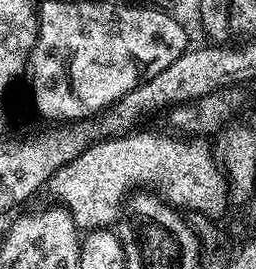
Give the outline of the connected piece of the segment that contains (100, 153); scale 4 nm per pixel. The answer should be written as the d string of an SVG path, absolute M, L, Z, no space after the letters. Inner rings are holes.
M129 131L124 135L113 135L108 139L102 139L100 141L93 142L92 145L89 146L88 149L84 149L82 153L75 159L71 159L69 163L64 165L63 167L59 167L57 171L55 171L52 178L49 180L49 184L47 186L48 192L53 192L53 197L58 206L63 207L70 213L73 217L74 223L76 223L78 230L81 231L94 231L96 229L108 229L110 227L116 226L117 216L121 213L121 200L124 199L125 196L128 195L132 189L139 189L135 191L152 191L156 196L160 197L162 201L173 206L174 209L178 211L192 211L194 213L202 213L203 215L207 215L208 217L212 217L214 219L220 218L220 213L224 211L225 205L228 206L230 204L229 199L229 189L225 183L225 176L221 172L212 152L210 146L205 143L202 143L197 139L182 139L177 135L168 135L169 137L164 137L161 133L134 133L135 131Z

